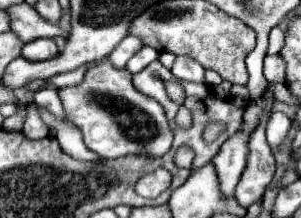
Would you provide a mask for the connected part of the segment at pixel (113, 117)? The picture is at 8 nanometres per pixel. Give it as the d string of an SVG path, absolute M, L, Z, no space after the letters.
M100 62L88 68L80 84L60 88L58 96L66 120L80 128L86 148L96 152L100 158L120 158L128 154L160 156L172 146L172 130L162 106L132 86L132 74L128 70L118 70L108 62Z

